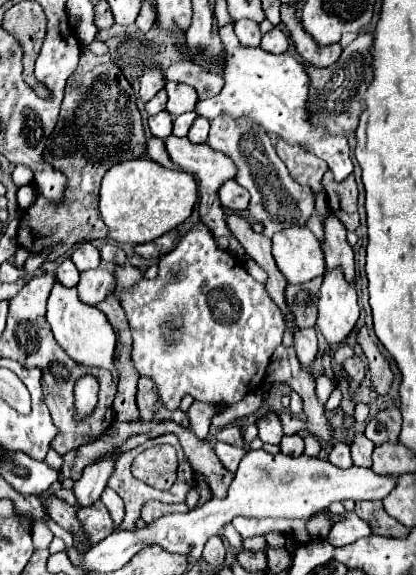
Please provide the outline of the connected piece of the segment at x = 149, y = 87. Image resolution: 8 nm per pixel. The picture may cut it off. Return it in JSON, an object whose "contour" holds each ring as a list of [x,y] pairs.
{"contour":[[[146,69],[140,79],[140,99],[148,103],[164,87],[164,77],[158,69]]]}

